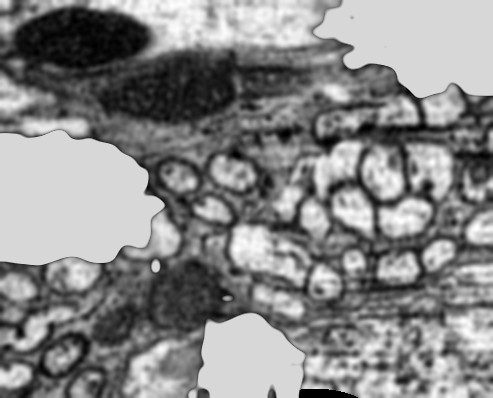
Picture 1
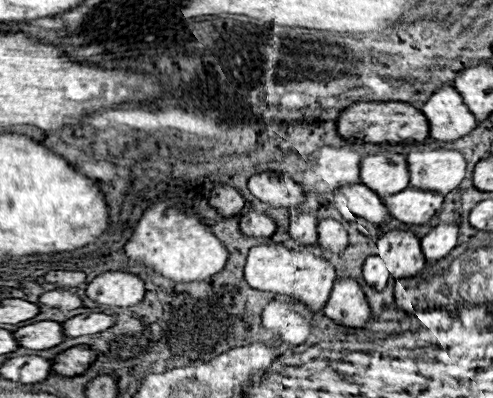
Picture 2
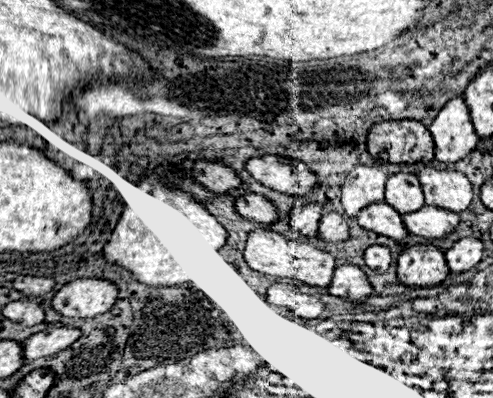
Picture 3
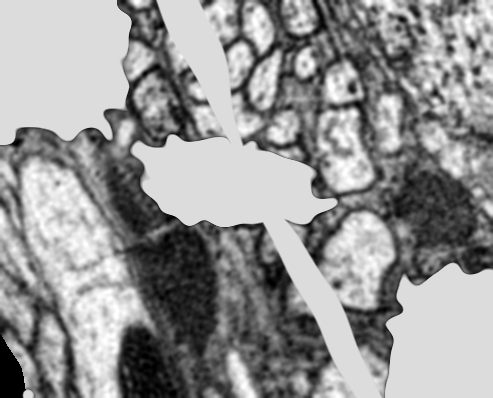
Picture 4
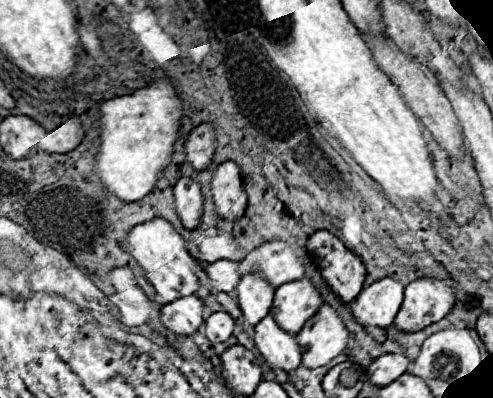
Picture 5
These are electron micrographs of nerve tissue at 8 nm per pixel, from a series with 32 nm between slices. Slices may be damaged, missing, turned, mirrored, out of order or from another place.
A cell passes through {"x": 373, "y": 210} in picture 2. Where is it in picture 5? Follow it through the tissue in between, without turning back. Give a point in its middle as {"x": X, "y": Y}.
{"x": 256, "y": 295}

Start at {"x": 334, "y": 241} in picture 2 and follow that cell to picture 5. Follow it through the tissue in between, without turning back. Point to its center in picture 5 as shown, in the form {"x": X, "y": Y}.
{"x": 225, "y": 274}

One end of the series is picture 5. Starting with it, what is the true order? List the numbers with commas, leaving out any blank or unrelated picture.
5, 1, 4, 3, 2

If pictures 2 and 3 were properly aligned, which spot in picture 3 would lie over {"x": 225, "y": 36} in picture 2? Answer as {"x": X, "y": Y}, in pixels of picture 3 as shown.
{"x": 249, "y": 76}

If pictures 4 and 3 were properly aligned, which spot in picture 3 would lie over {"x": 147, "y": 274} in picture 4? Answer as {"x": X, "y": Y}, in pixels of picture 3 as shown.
{"x": 259, "y": 66}

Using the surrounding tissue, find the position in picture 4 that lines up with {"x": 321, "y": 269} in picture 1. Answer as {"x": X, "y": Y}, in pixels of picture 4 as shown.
{"x": 326, "y": 98}

